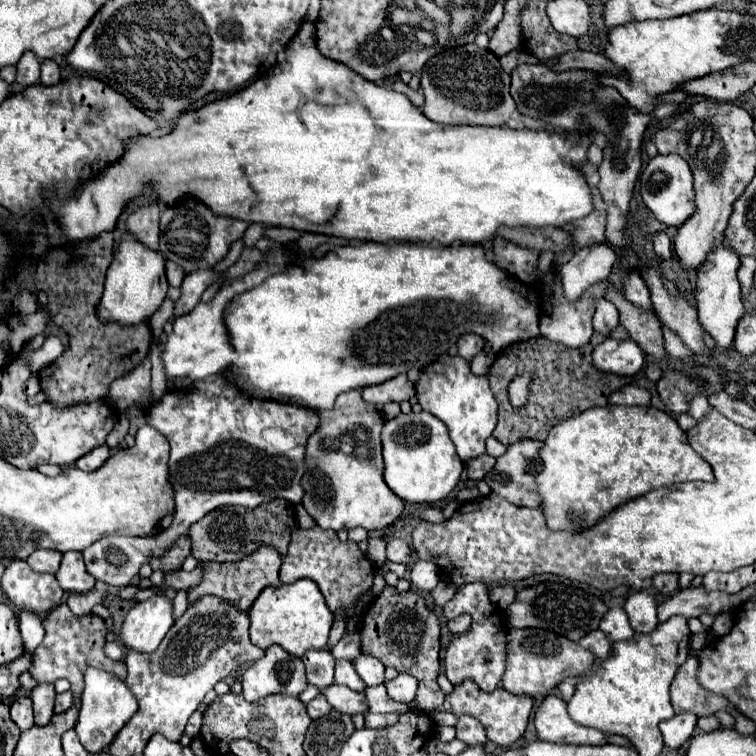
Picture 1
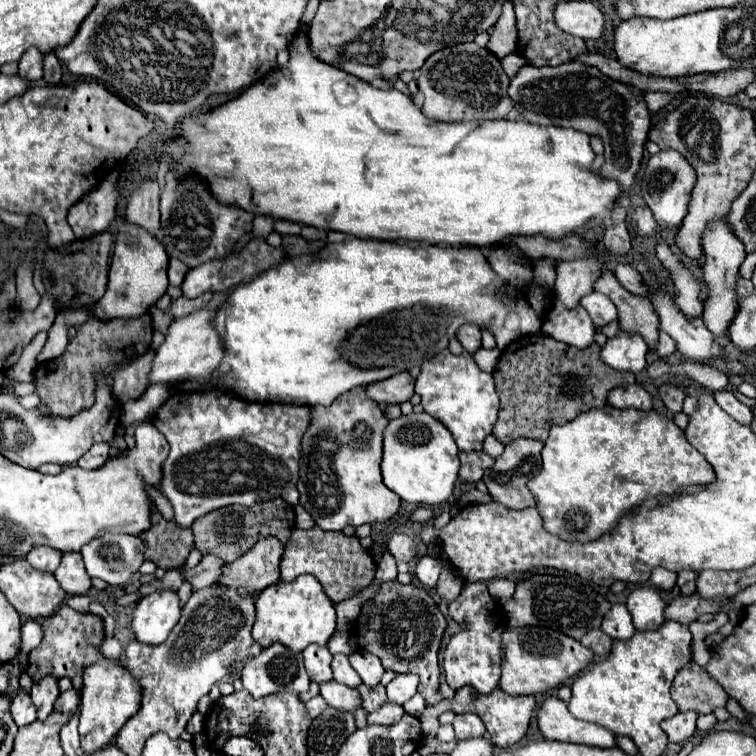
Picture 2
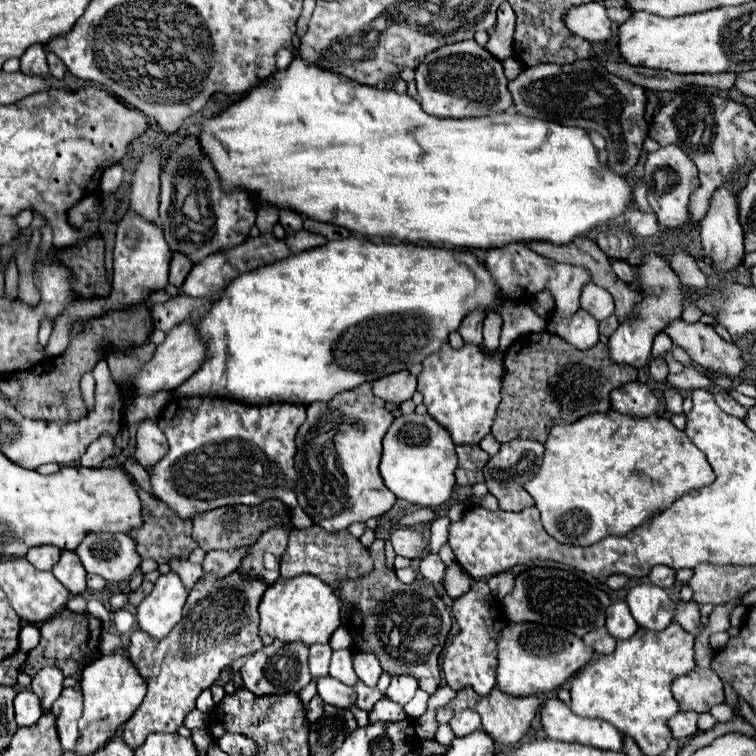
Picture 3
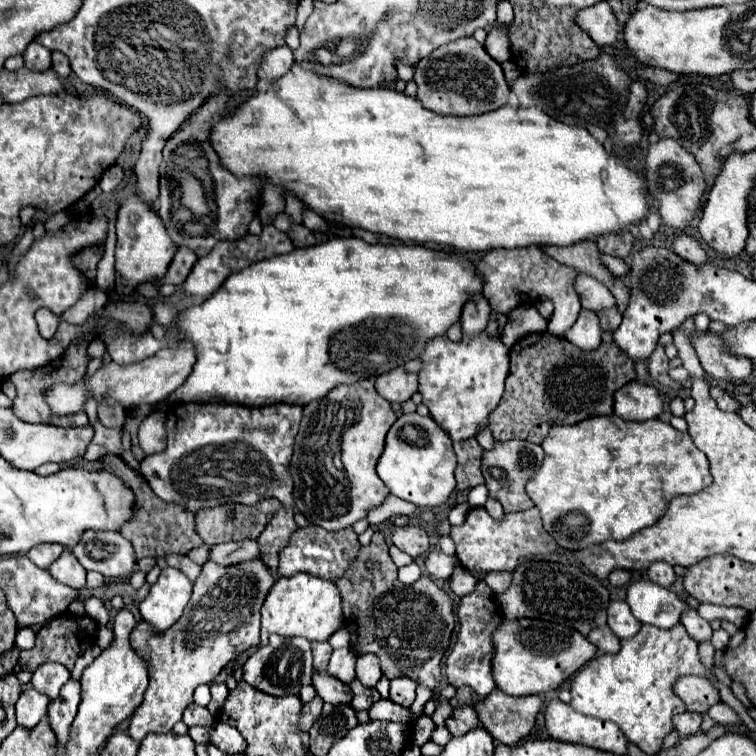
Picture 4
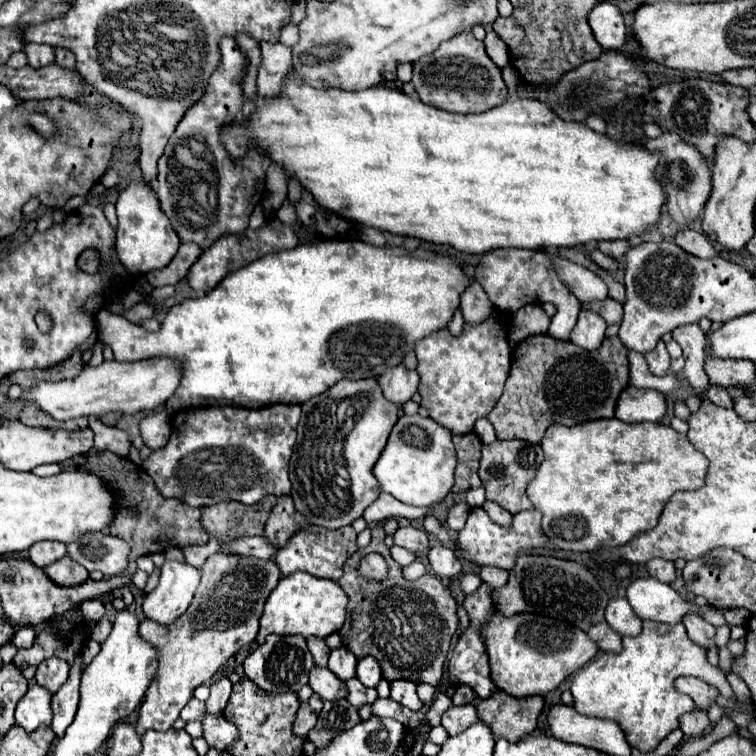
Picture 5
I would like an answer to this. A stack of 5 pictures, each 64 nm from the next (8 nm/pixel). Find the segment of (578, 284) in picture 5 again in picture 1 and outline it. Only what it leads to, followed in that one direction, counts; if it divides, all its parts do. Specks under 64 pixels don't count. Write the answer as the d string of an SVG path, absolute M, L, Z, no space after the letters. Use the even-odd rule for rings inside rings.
M598 300L596 302L596 312L594 312L594 332L608 336L616 326L620 324L618 320L618 310L612 302L608 300Z

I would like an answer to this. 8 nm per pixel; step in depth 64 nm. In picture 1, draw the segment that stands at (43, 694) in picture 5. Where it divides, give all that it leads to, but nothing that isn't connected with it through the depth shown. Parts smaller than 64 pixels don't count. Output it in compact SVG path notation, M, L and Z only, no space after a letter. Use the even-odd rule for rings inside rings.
M24 694L14 698L12 706L10 706L10 716L16 722L16 726L20 730L28 730L34 726L34 718L32 718L32 700Z

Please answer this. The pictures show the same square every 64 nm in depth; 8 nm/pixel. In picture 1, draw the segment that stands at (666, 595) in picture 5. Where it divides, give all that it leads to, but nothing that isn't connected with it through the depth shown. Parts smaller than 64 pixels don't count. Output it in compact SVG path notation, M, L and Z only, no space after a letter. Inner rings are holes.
M636 592L626 600L626 614L634 632L652 632L658 626L656 616L656 602L646 592Z

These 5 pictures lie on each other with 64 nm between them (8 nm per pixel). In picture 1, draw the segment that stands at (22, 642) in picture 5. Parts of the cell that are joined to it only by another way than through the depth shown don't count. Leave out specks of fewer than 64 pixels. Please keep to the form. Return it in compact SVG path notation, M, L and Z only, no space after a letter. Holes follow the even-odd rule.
M16 612L16 618L18 618L18 630L22 634L22 640L24 640L24 648L28 654L32 654L36 650L36 646L42 642L44 638L44 628L42 628L42 620L38 614L34 612Z

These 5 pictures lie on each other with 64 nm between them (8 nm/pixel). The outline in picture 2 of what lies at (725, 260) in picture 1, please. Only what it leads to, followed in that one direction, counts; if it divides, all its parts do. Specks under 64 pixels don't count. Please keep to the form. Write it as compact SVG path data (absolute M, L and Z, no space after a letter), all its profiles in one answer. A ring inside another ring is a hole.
M726 218L716 220L710 224L710 228L704 232L704 266L702 266L702 282L708 288L708 296L704 300L704 314L702 320L706 328L714 336L728 336L728 326L736 316L738 310L738 296L736 296L736 284L738 284L738 268L744 262L744 246L740 246L740 240L730 232Z

